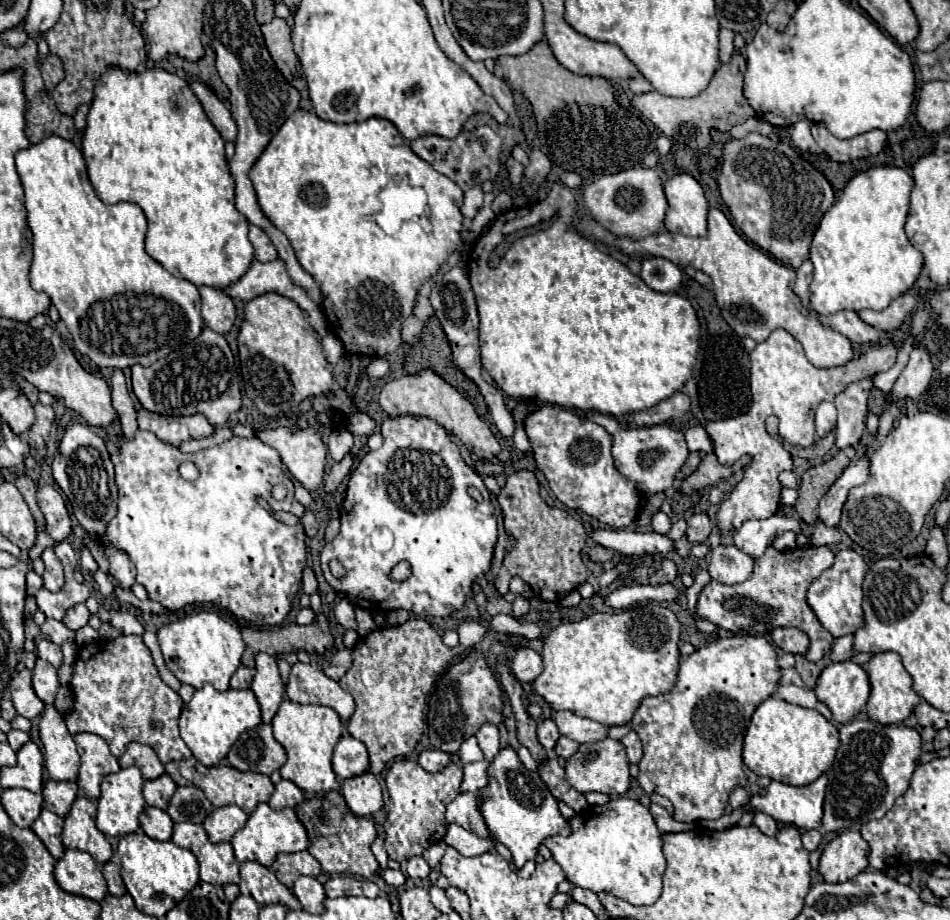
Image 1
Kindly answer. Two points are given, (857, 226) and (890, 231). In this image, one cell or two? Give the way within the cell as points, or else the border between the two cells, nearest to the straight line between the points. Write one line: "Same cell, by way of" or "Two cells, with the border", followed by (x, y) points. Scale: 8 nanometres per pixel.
Same cell, by way of (874, 228)

